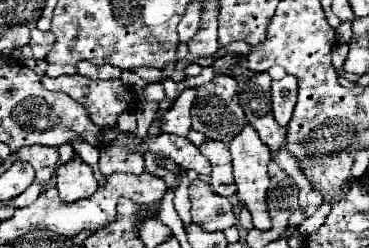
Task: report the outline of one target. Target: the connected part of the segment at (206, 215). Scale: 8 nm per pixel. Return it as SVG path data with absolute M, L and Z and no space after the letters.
M201 179L191 181L189 185L191 199L191 217L205 231L225 231L235 225L235 213L229 199L215 195L207 183Z

